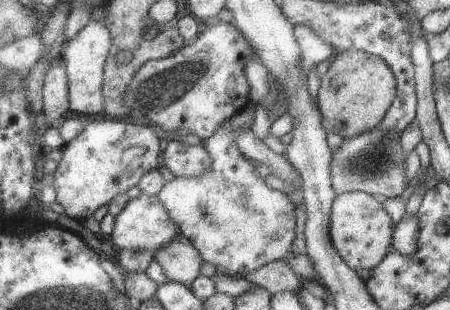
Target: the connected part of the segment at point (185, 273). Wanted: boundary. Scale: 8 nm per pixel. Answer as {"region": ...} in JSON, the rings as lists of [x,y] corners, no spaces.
{"region":[[[184,233],[156,253],[171,282],[180,282],[192,288],[192,284],[203,276],[201,269],[206,260],[193,241]]]}

